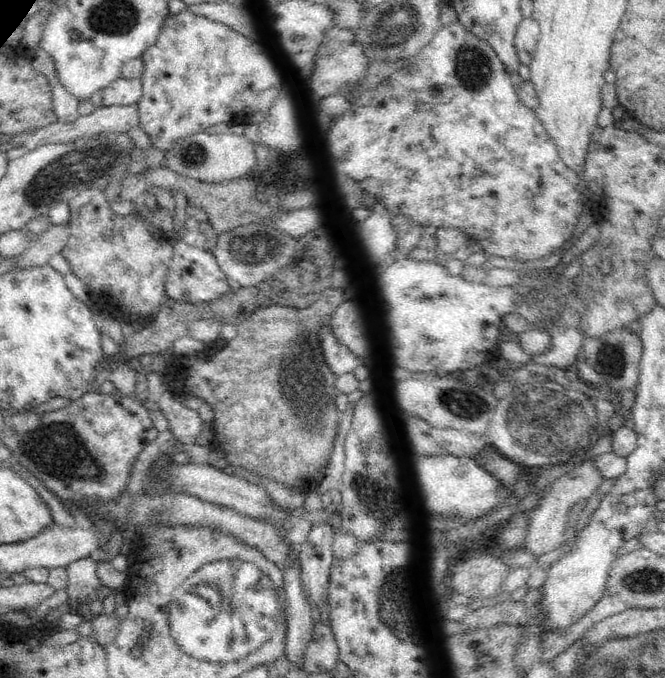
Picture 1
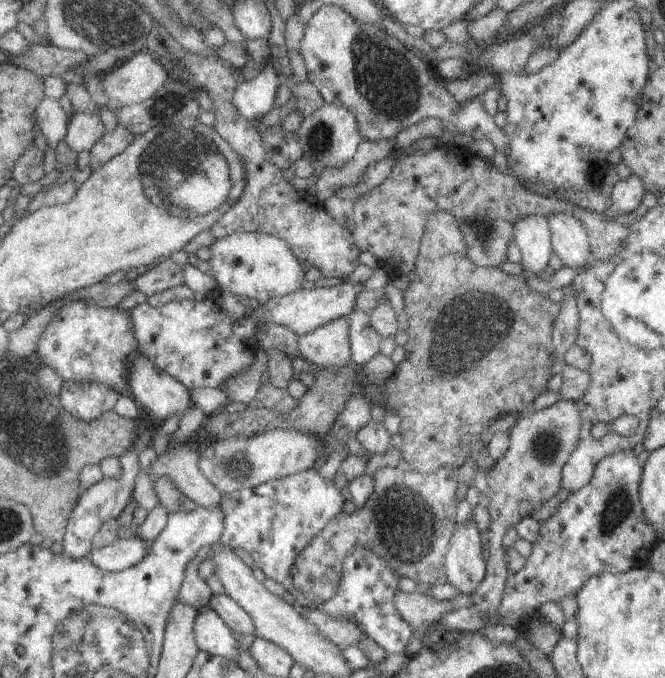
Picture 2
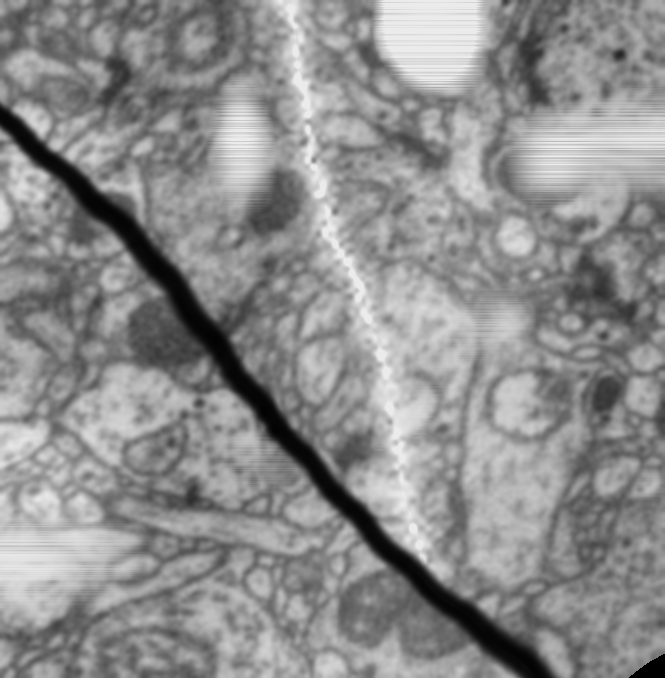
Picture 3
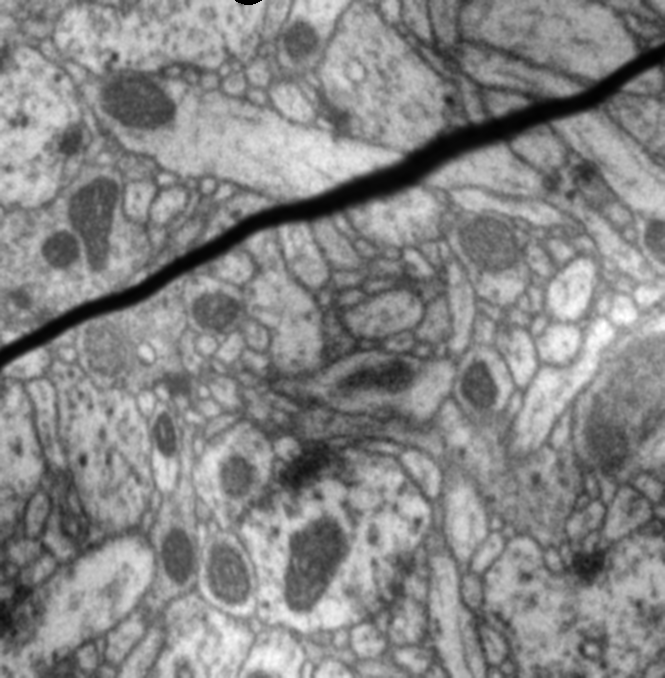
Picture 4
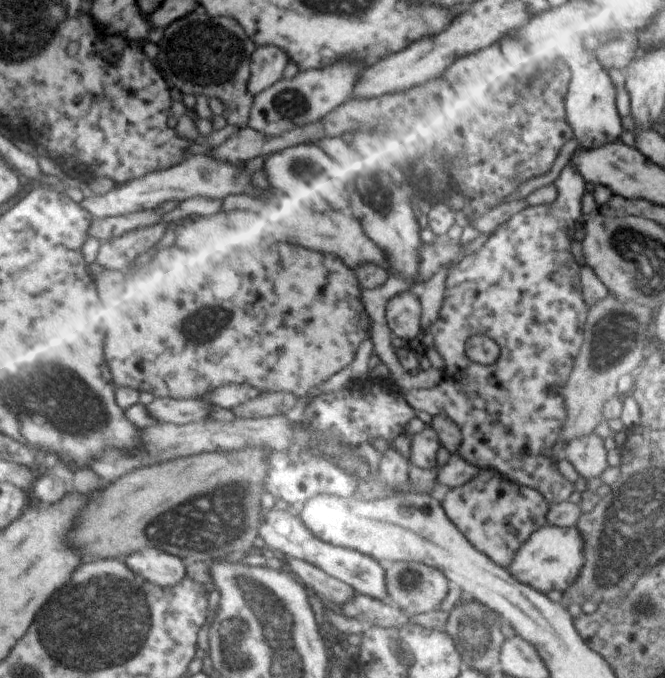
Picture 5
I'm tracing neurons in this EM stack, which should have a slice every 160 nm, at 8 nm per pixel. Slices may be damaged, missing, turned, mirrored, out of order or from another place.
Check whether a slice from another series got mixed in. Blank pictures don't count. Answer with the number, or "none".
5

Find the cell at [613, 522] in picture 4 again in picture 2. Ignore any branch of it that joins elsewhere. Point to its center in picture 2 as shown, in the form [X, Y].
[4, 525]

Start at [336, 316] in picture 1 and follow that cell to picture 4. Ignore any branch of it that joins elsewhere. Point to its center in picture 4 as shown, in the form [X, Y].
[383, 316]

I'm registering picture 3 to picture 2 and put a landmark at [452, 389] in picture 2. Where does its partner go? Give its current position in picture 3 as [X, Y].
[215, 266]

